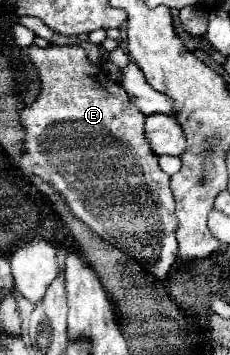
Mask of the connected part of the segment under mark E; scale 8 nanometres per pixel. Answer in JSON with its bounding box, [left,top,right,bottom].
[18,47,176,281]

